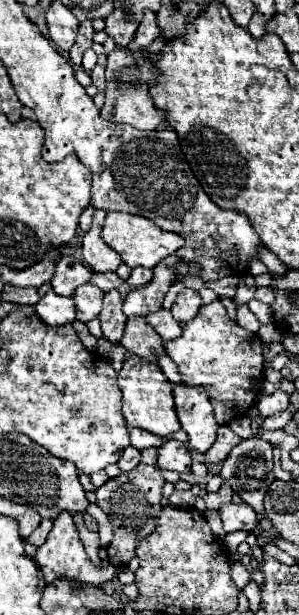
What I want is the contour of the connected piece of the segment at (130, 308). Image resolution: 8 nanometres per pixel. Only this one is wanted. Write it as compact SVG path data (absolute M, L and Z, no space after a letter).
M175 254L161 260L153 268L153 280L149 284L129 292L129 296L125 298L125 304L123 304L123 312L127 316L147 316L151 312L157 312L163 306L163 298L171 286L173 274L175 274L175 270L171 266L177 262L179 262L179 258Z

